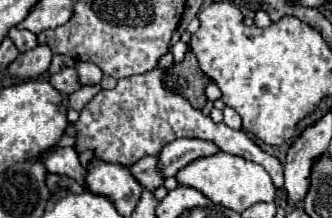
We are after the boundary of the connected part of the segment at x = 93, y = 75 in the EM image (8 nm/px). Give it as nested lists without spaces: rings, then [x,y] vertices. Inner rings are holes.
[[[77,62],[75,70],[79,74],[79,82],[81,84],[99,84],[103,78],[103,72],[99,66],[91,64],[91,62]]]

